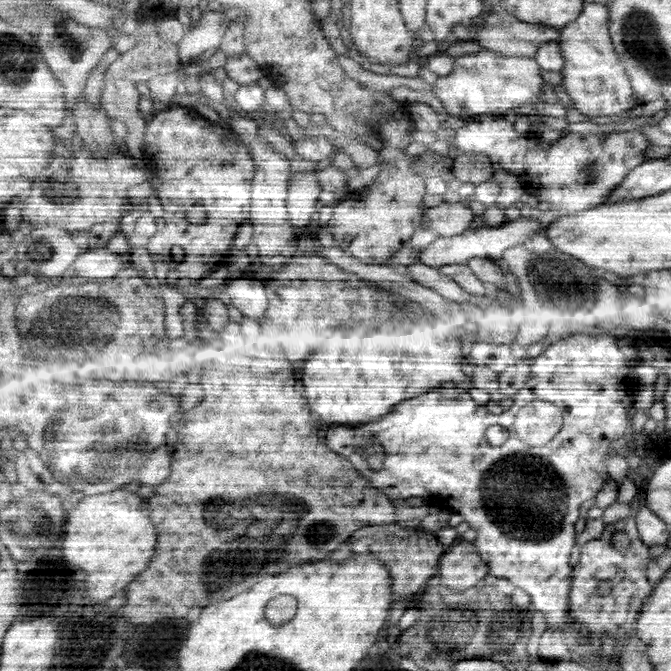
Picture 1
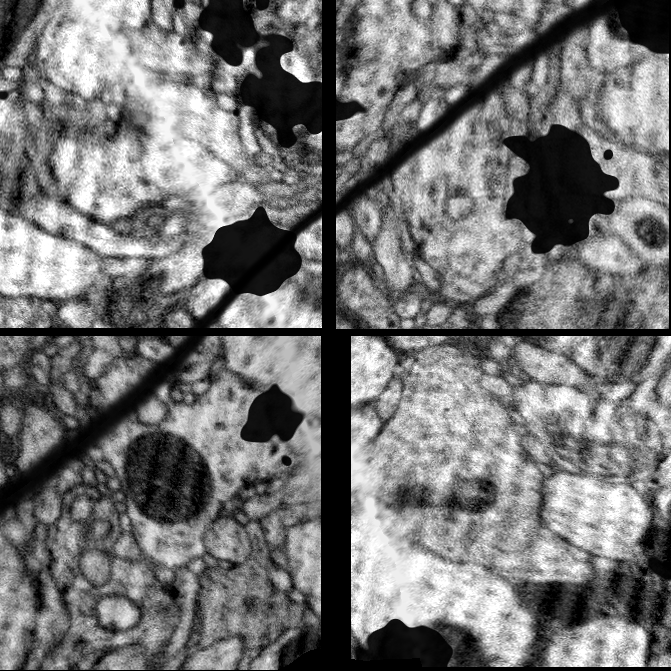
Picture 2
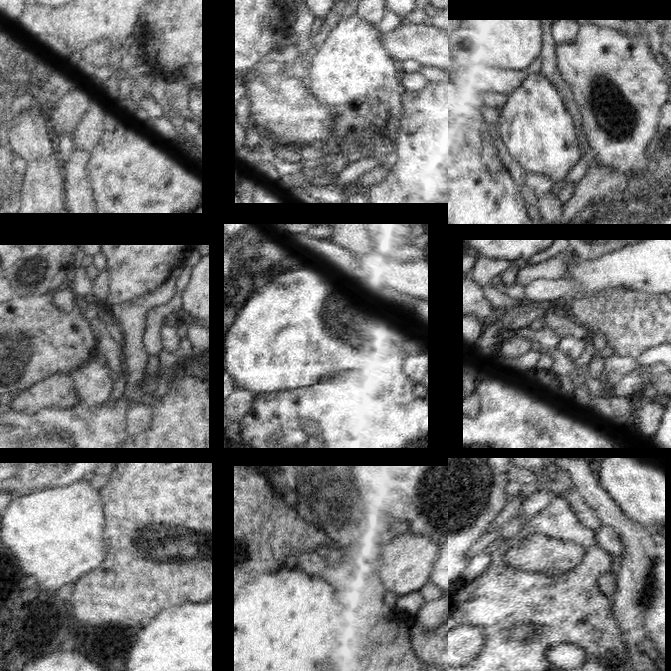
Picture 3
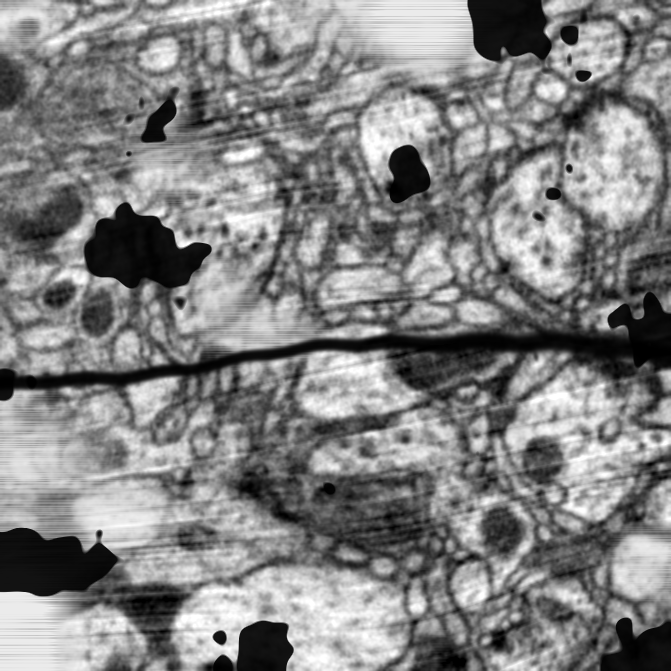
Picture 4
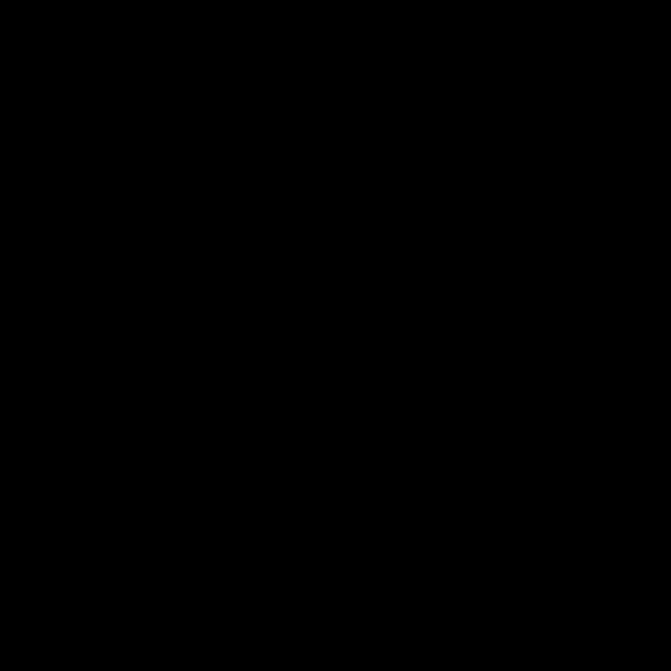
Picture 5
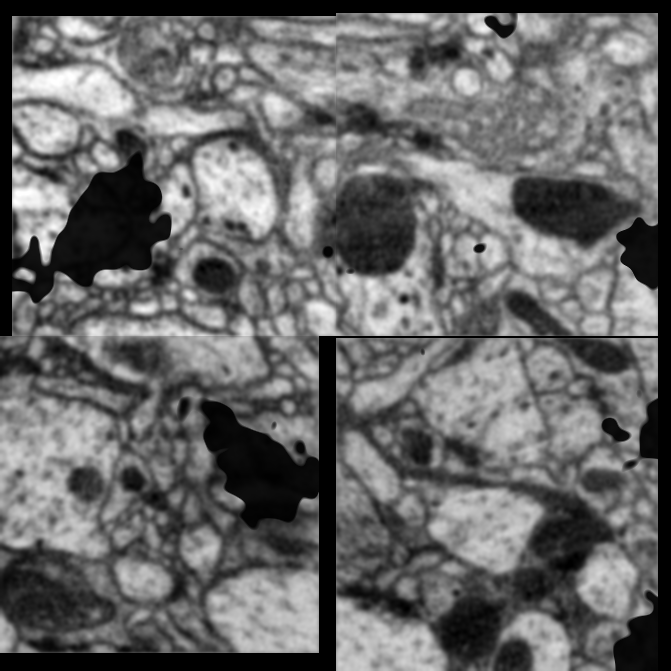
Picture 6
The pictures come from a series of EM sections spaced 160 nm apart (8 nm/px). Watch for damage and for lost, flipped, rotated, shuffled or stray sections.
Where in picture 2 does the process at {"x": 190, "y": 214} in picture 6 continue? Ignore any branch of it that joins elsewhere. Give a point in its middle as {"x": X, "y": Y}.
{"x": 155, "y": 160}

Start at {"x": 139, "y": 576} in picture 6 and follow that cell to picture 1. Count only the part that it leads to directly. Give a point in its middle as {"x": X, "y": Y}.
{"x": 463, "y": 567}

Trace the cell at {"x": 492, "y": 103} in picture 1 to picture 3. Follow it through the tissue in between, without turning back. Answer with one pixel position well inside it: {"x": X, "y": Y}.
{"x": 429, "y": 119}

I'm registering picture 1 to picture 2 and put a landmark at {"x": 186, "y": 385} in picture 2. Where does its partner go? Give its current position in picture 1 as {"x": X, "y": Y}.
{"x": 500, "y": 394}

